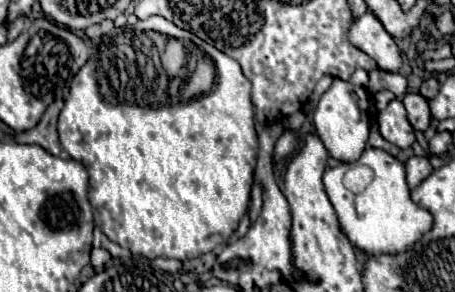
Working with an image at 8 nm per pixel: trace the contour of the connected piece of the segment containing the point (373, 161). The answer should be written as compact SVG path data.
M373 146L365 148L365 152L359 158L359 164L365 164L375 172L373 182L361 194L353 194L341 184L343 174L351 168L351 164L339 164L335 168L327 168L323 174L325 192L337 212L341 232L355 248L359 248L367 256L379 256L379 254L397 256L397 252L413 248L413 244L417 244L417 240L421 240L421 236L425 236L425 232L433 228L433 216L427 210L413 204L405 178L405 166L389 152Z

